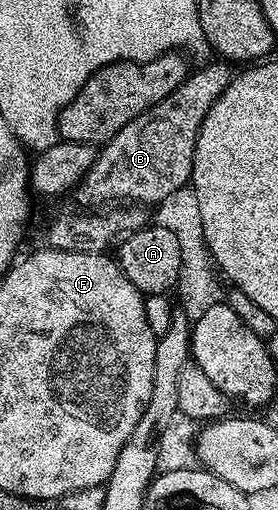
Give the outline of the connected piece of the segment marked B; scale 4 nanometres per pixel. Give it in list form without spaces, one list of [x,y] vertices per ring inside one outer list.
[[[216,62],[190,72],[163,101],[129,121],[98,150],[91,169],[74,188],[78,208],[99,209],[118,203],[156,205],[192,180],[195,141],[203,118],[233,76],[226,62]]]

